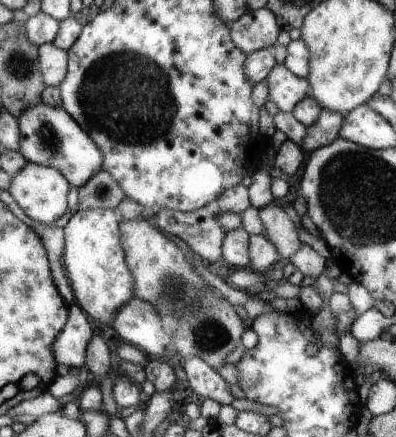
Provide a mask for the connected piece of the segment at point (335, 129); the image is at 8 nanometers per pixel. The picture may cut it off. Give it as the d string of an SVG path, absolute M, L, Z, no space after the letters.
M323 107L315 124L306 128L306 138L303 141L303 151L311 152L331 144L337 137L343 124L344 116L337 111Z

